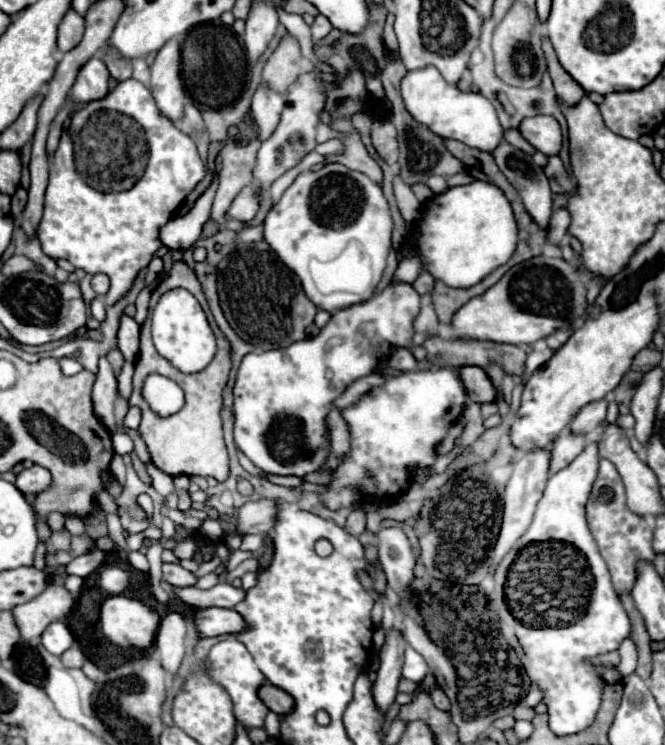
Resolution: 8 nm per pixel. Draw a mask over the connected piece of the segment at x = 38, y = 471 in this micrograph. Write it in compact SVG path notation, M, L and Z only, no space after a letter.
M38 465L24 469L16 479L16 487L22 493L32 493L32 495L38 495L48 485L50 485L50 473L44 467L38 467Z

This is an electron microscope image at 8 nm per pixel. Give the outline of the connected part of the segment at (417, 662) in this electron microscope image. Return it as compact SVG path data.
M406 647L406 661L402 667L402 675L410 681L420 683L428 673L428 665L422 659L422 655L418 655L418 651L414 651L412 647Z

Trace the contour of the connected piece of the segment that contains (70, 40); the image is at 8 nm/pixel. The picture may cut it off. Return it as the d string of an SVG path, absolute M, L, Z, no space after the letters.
M70 9L58 25L58 49L62 53L74 49L84 35L84 17Z

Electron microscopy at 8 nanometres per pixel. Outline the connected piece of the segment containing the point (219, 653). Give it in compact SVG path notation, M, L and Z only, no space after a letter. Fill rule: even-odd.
M230 637L230 639L224 639L220 643L216 643L212 649L210 649L210 663L212 663L212 669L210 669L210 675L216 683L220 683L228 695L232 697L232 703L234 703L234 715L236 719L240 719L246 729L252 729L252 727L262 727L264 725L264 717L266 713L270 711L260 699L258 699L258 687L266 683L266 677L260 673L260 669L256 667L252 655L248 653L248 649L244 647L244 643L240 643L238 639Z

